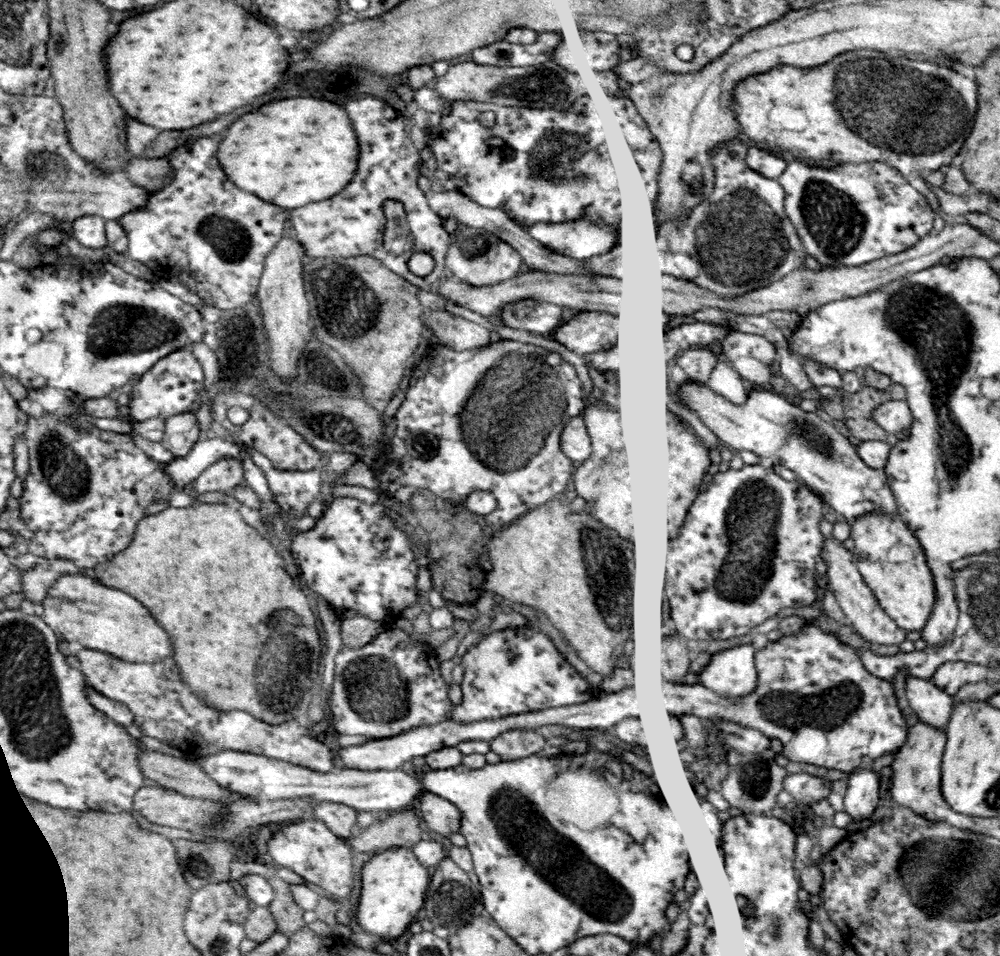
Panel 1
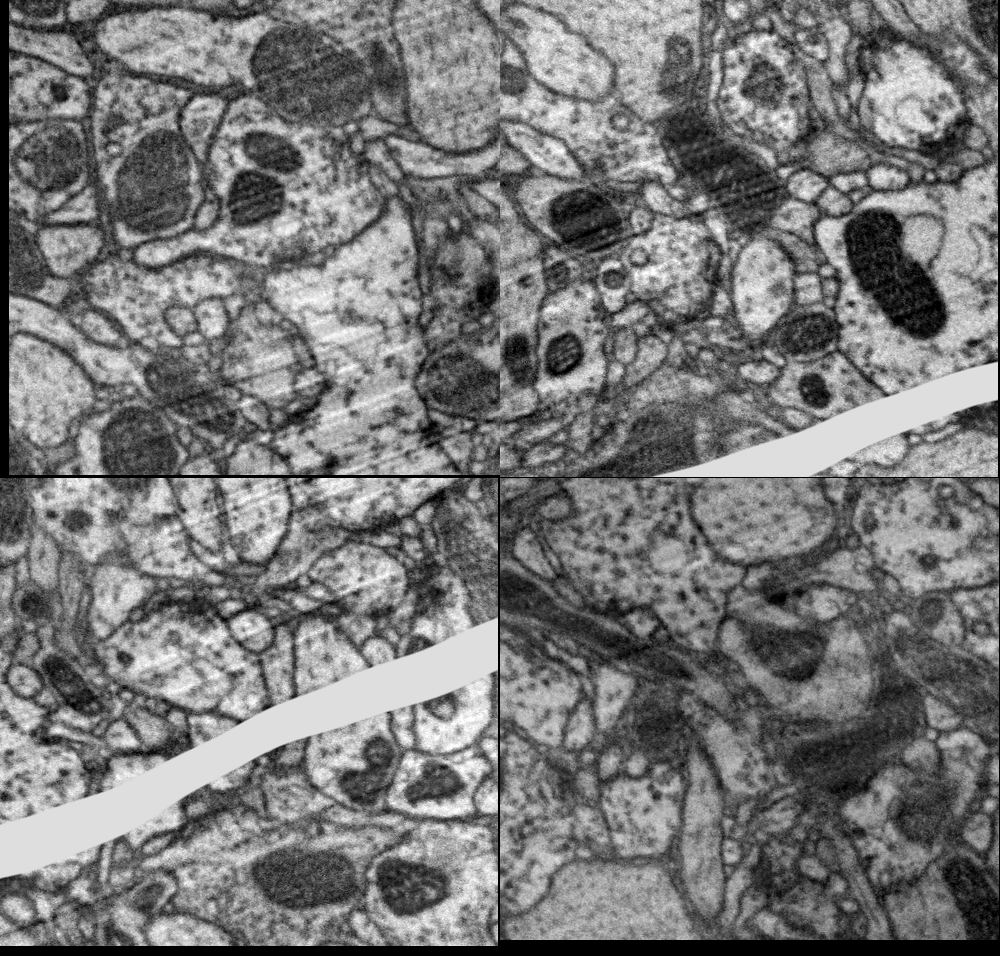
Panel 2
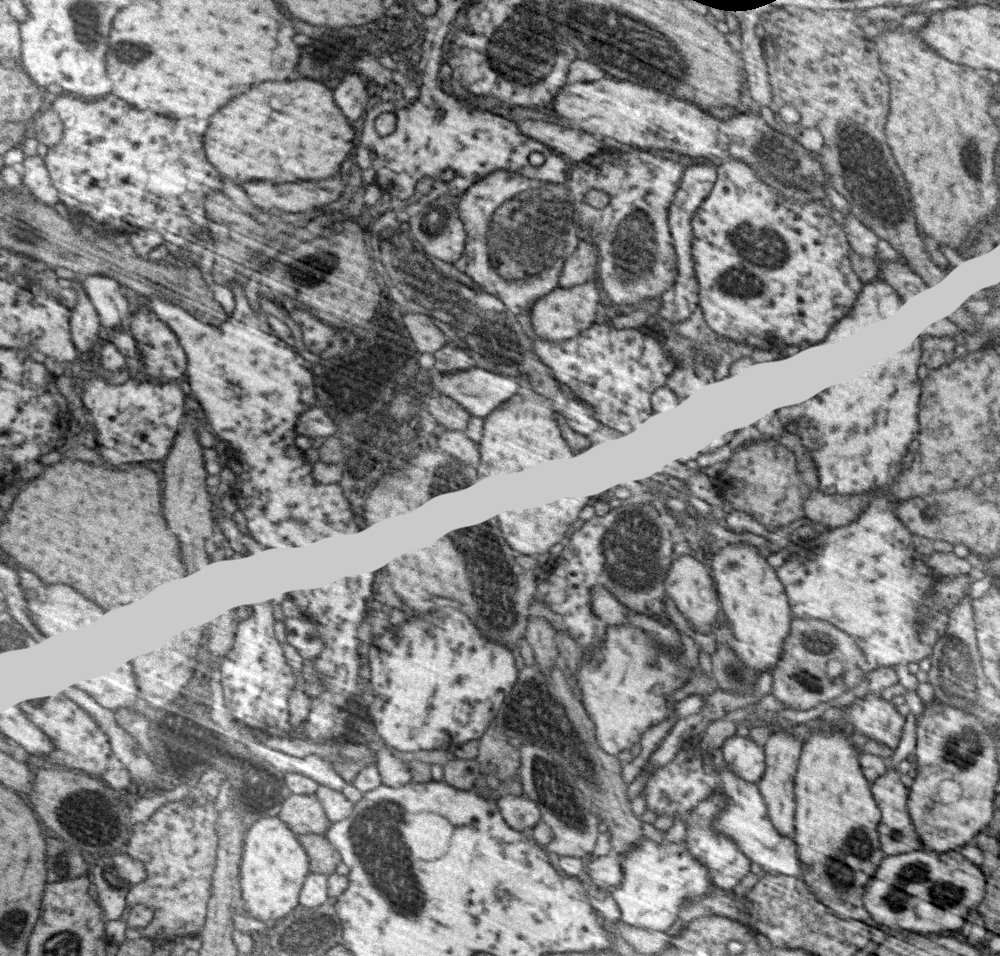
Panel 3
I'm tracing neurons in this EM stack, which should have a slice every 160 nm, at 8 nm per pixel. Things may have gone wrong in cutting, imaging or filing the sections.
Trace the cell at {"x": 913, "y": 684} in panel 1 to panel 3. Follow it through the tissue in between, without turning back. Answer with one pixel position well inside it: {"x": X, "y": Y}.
{"x": 742, "y": 757}

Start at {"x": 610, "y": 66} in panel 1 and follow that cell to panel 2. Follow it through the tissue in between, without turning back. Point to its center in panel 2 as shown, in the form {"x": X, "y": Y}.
{"x": 84, "y": 6}

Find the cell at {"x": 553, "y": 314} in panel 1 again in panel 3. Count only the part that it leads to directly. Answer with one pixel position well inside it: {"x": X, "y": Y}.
{"x": 426, "y": 337}

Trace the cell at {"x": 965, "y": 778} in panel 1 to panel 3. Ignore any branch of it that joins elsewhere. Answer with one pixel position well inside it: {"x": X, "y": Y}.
{"x": 836, "y": 816}

